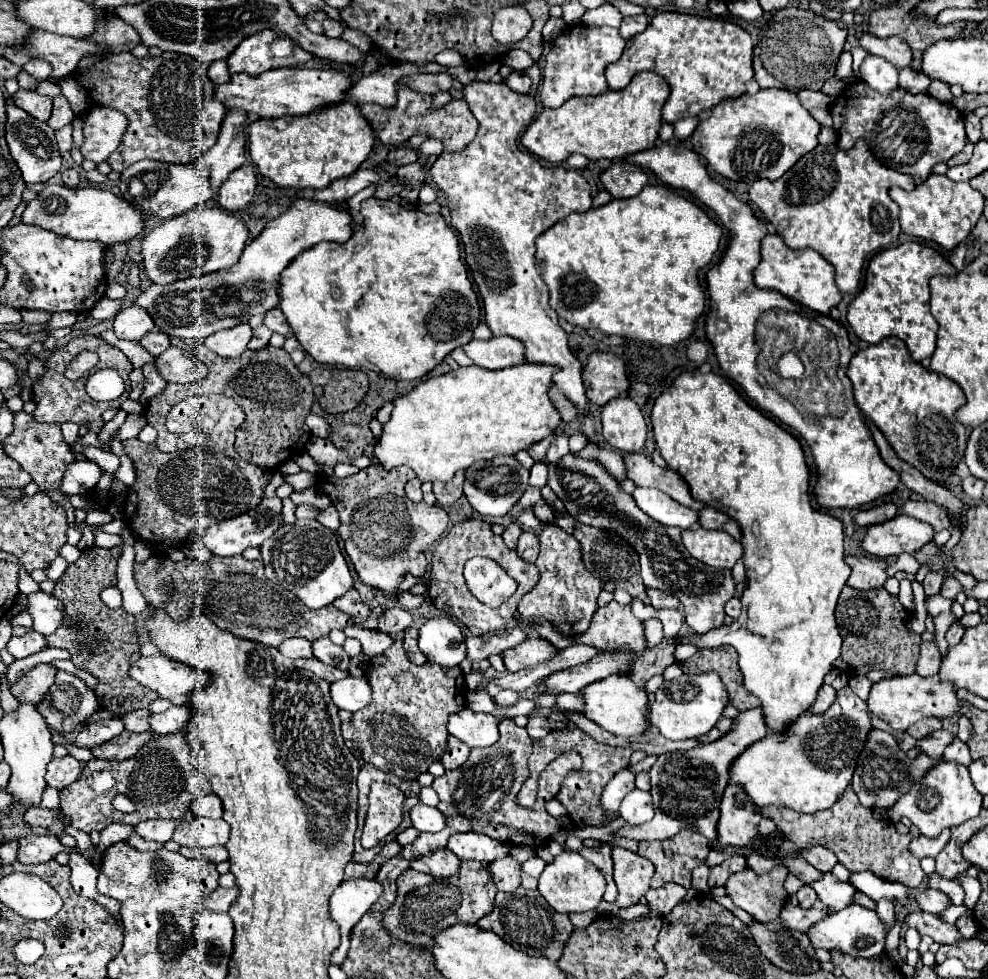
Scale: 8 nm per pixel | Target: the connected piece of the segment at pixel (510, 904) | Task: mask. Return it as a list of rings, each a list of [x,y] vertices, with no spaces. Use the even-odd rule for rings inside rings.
[[[522,874],[522,884],[514,892],[498,892],[494,910],[486,914],[482,920],[478,920],[478,926],[484,930],[496,932],[500,938],[510,942],[516,950],[526,952],[528,956],[544,956],[552,962],[556,962],[562,956],[564,944],[568,936],[572,934],[574,926],[566,914],[554,912],[550,904],[546,904],[544,896],[538,892],[536,878]]]

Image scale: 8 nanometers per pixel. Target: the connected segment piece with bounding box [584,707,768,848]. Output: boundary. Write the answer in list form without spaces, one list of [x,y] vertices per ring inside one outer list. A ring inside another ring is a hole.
[[[756,707],[740,712],[730,732],[726,732],[722,738],[718,738],[712,744],[700,744],[686,752],[676,750],[676,752],[660,754],[656,764],[650,768],[650,778],[652,778],[650,794],[654,798],[656,816],[642,826],[622,828],[608,840],[586,839],[584,846],[592,848],[592,846],[600,846],[603,842],[613,845],[613,842],[620,837],[634,838],[634,840],[666,840],[686,828],[694,828],[696,832],[702,832],[702,836],[706,836],[710,842],[718,840],[718,812],[720,812],[724,786],[728,784],[730,764],[734,756],[740,756],[750,744],[762,740],[766,734],[768,728],[762,718],[762,708]]]

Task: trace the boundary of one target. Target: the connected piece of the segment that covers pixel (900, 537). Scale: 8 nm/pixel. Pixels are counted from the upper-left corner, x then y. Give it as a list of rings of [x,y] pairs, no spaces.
[[[898,514],[892,520],[882,524],[872,524],[866,530],[862,540],[862,548],[878,558],[892,558],[902,552],[916,552],[934,536],[934,528],[930,524],[914,520],[912,516]]]

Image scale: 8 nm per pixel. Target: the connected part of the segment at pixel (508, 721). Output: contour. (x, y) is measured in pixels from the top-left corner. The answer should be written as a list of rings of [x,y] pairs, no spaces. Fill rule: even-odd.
[[[504,718],[500,722],[500,740],[484,750],[472,750],[470,758],[462,764],[462,768],[456,770],[446,770],[442,776],[434,778],[432,788],[440,796],[438,808],[446,814],[446,828],[438,834],[420,834],[414,844],[410,844],[410,858],[404,858],[402,854],[390,858],[378,872],[378,882],[382,882],[384,892],[374,904],[372,910],[384,912],[388,906],[394,904],[396,896],[396,880],[402,872],[410,868],[410,862],[418,856],[424,856],[428,852],[436,852],[446,848],[448,838],[458,832],[480,832],[492,838],[500,838],[508,844],[524,844],[524,846],[542,846],[548,844],[556,832],[562,830],[560,822],[554,820],[546,812],[546,802],[556,798],[560,792],[560,784],[570,772],[582,768],[582,756],[576,752],[566,752],[554,760],[552,766],[548,766],[542,772],[540,778],[540,788],[538,788],[538,798],[532,810],[518,810],[516,806],[516,794],[522,786],[522,782],[528,778],[528,732],[526,728],[516,726],[512,718]]]

